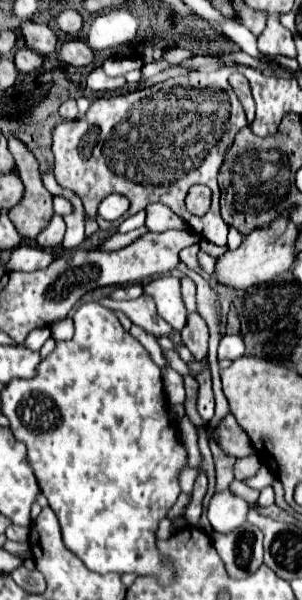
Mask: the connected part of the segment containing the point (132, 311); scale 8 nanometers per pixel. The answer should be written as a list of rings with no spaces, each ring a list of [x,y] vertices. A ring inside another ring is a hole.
[[[141,295],[133,301],[115,301],[111,297],[101,297],[99,303],[111,311],[125,313],[133,325],[143,327],[147,333],[153,335],[169,335],[169,325],[161,319],[155,309],[155,301],[149,295]]]

